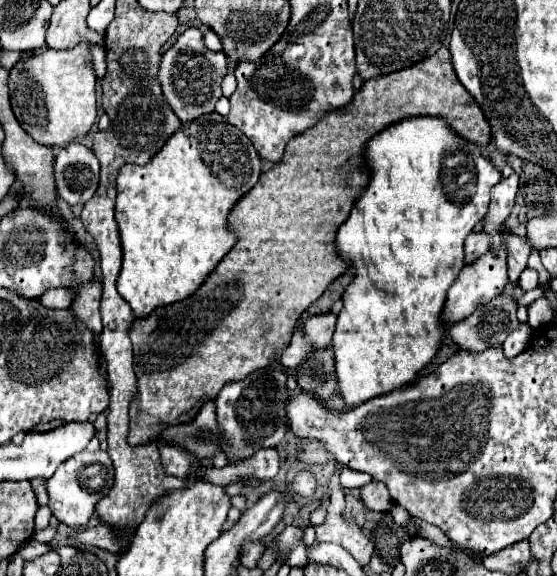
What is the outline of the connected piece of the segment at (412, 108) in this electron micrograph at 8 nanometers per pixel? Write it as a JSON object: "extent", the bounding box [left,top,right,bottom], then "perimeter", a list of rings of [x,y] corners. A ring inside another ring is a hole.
{"extent":[128,47,490,445],"perimeter":[[[444,47],[440,49],[434,57],[428,57],[424,61],[420,61],[418,65],[412,65],[408,69],[402,69],[402,71],[396,71],[396,73],[390,73],[390,75],[380,75],[380,77],[374,77],[374,79],[368,79],[362,89],[358,89],[354,93],[354,99],[350,105],[342,107],[342,109],[336,109],[328,115],[324,115],[314,127],[310,127],[308,131],[304,131],[300,137],[292,137],[292,141],[286,145],[286,151],[280,159],[280,163],[274,163],[272,169],[264,171],[258,179],[258,183],[240,199],[236,201],[236,207],[232,207],[230,215],[228,215],[228,231],[232,231],[236,235],[236,245],[226,253],[226,257],[216,265],[216,269],[206,277],[204,285],[192,293],[190,297],[186,297],[184,301],[176,301],[172,305],[164,305],[164,307],[156,307],[150,315],[146,317],[138,317],[134,319],[132,327],[130,327],[130,341],[134,345],[134,371],[136,371],[136,379],[138,379],[138,389],[136,389],[136,395],[132,399],[132,405],[130,405],[130,437],[128,441],[132,445],[140,445],[140,443],[146,443],[150,439],[156,439],[158,433],[160,433],[160,425],[174,425],[174,423],[182,423],[182,421],[190,421],[192,417],[196,417],[196,413],[200,411],[202,403],[206,399],[216,399],[220,389],[228,383],[228,381],[240,381],[244,377],[248,377],[248,373],[256,371],[256,369],[262,369],[262,367],[268,367],[272,363],[280,365],[280,355],[282,351],[288,347],[288,341],[292,337],[292,331],[296,327],[296,321],[302,317],[304,309],[308,309],[326,289],[326,285],[332,283],[332,279],[340,277],[348,265],[336,255],[334,251],[334,233],[338,229],[338,225],[342,225],[342,221],[346,219],[346,215],[350,213],[350,207],[354,203],[354,199],[358,197],[360,189],[366,185],[368,181],[368,173],[364,171],[362,167],[362,151],[364,151],[364,143],[374,137],[376,133],[380,133],[384,127],[392,125],[394,121],[400,121],[400,119],[406,119],[406,117],[416,117],[416,115],[442,115],[448,119],[448,123],[456,129],[456,133],[460,133],[462,137],[478,143],[478,145],[488,145],[490,141],[490,135],[488,135],[488,123],[484,121],[484,115],[480,113],[476,101],[472,101],[472,95],[462,89],[454,69],[452,69],[452,61],[450,61],[450,51]]]}

